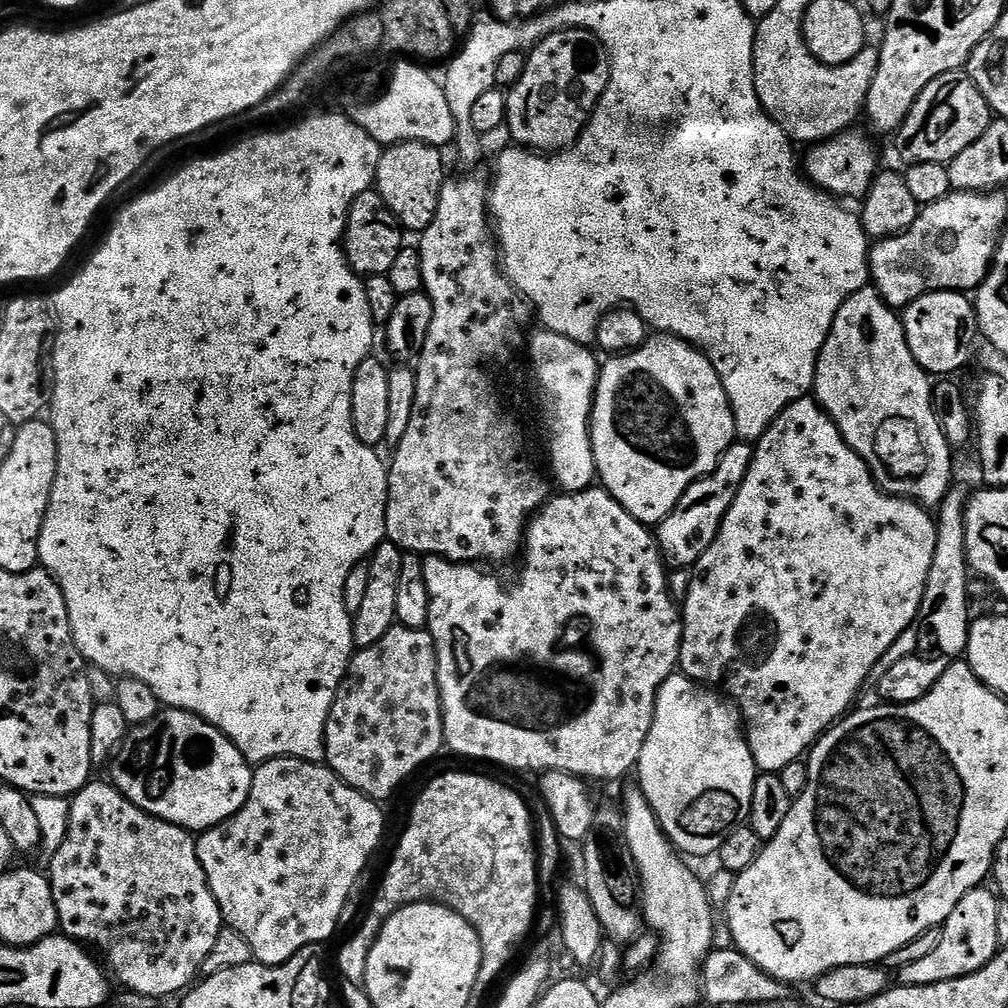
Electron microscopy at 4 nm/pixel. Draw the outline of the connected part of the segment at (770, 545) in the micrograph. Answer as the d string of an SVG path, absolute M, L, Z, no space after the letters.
M805 398L786 406L786 410L774 418L766 434L755 441L746 478L730 510L726 510L718 538L710 542L710 550L706 550L696 567L691 569L692 581L688 584L688 597L682 600L684 633L678 668L691 680L727 694L739 708L752 757L761 773L779 774L786 766L790 766L790 762L801 759L857 703L856 695L860 687L870 680L878 658L882 658L882 654L886 654L886 650L898 642L900 635L912 627L914 618L920 613L935 545L936 522L933 513L915 500L909 500L907 496L892 496L883 492L877 486L866 462L844 441L836 423L815 399Z

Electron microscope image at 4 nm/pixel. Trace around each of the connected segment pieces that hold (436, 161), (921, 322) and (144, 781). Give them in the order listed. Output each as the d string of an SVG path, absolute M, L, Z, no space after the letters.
M407 140L404 144L394 144L385 147L380 153L375 191L384 199L401 229L409 233L425 232L430 222L434 222L438 198L446 179L444 160L440 155L441 149L424 144L421 140Z
M931 292L902 309L904 333L910 354L936 378L948 378L968 364L972 343L978 340L975 303L962 292Z
M165 707L152 720L135 725L124 737L118 749L118 760L119 756L124 765L114 769L110 775L111 783L115 784L118 791L142 811L186 828L193 834L207 832L209 828L228 820L235 812L242 810L250 794L253 765L213 724L181 708Z

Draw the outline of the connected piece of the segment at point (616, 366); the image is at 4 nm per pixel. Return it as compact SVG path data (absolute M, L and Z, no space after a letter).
M667 334L649 335L638 350L608 356L601 363L591 421L599 483L631 516L649 526L661 524L678 506L688 487L719 466L726 450L737 439L732 403L716 368L700 349L679 336Z

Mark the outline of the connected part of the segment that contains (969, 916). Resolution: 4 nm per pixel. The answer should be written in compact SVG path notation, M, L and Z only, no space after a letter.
M981 886L972 892L968 892L954 906L950 918L939 929L940 941L925 954L921 960L908 964L900 972L899 983L907 986L910 984L933 984L934 982L946 982L954 978L962 978L966 974L974 974L982 970L996 957L1001 947L998 942L998 906L1000 900L995 891Z

